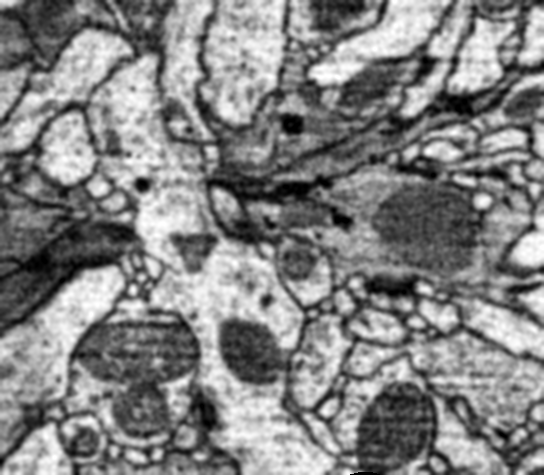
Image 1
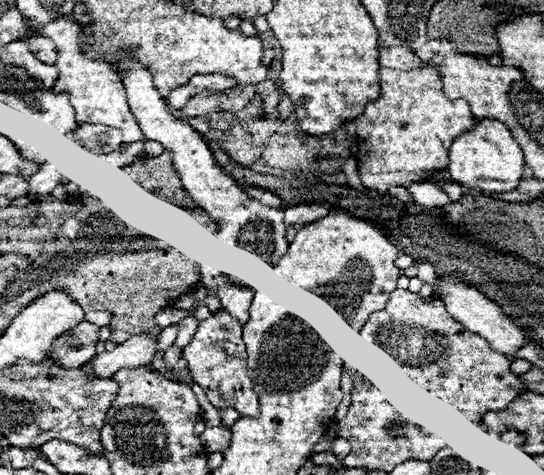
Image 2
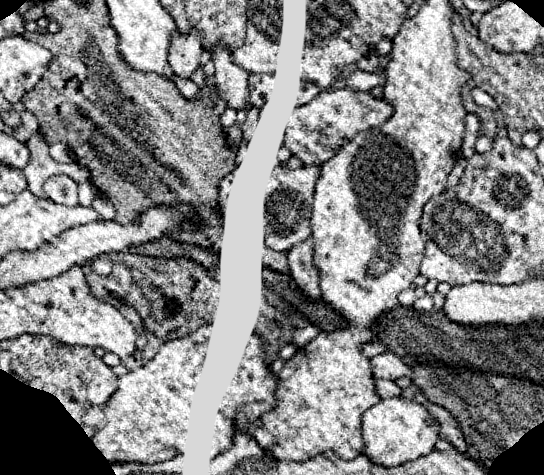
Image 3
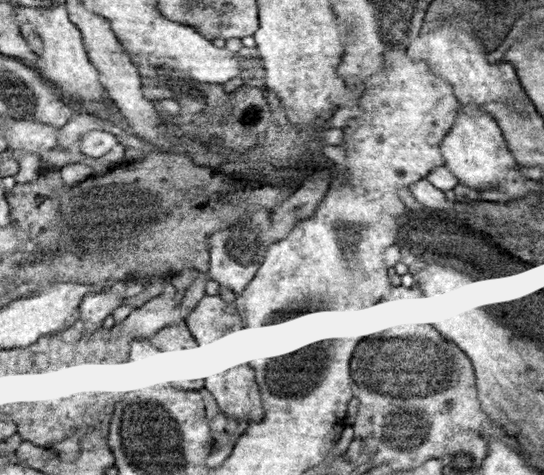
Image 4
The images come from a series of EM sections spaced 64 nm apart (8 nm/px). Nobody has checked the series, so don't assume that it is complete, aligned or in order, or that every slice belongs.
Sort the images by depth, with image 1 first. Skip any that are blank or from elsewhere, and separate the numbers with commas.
1, 4, 3, 2

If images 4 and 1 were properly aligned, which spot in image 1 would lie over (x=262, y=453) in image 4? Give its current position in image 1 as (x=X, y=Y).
(x=283, y=439)

